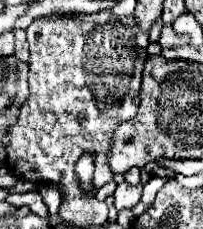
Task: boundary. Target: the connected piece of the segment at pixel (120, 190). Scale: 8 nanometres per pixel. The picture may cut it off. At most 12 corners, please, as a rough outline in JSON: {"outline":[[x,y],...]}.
{"outline":[[118,184],[114,204],[118,210],[134,208],[142,198],[142,184]]}

